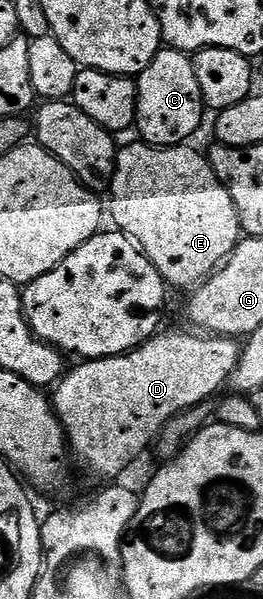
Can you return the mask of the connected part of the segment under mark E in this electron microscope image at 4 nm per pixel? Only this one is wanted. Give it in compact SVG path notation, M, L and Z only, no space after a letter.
M143 141L135 142L129 147L121 146L116 153L116 168L110 188L110 219L156 266L169 288L195 289L223 264L242 238L234 201L218 181L207 158L201 152L199 155L192 145L151 147Z

